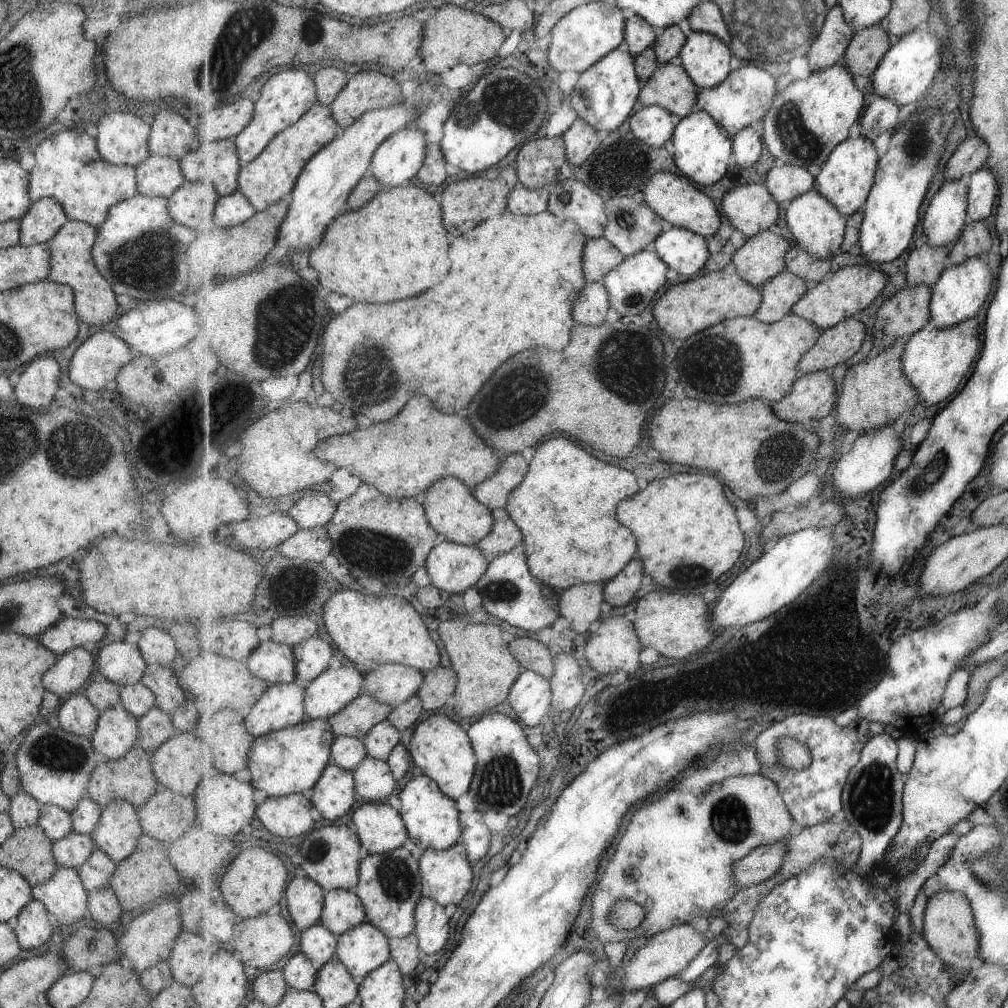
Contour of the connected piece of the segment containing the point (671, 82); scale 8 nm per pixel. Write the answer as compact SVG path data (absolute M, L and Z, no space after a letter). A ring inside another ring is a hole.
M659 64L655 74L644 84L640 102L645 107L659 105L669 112L677 114L681 119L689 116L698 106L700 89L683 65Z

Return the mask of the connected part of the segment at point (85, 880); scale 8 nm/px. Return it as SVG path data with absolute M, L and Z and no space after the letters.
M94 849L87 858L74 868L78 874L80 883L88 893L107 885L107 879L115 870L116 863L104 852Z

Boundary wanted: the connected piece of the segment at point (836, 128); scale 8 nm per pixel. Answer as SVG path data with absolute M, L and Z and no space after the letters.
M842 62L837 66L826 68L818 73L812 73L803 81L793 81L787 88L781 91L778 98L775 99L774 106L763 120L761 135L766 145L766 149L776 158L778 165L797 165L803 168L809 168L811 172L815 168L822 171L830 154L844 140L849 138L851 134L851 126L859 122L859 116L863 112L863 100L865 94L861 94L861 90L855 86L857 78L855 78L848 70L847 66Z

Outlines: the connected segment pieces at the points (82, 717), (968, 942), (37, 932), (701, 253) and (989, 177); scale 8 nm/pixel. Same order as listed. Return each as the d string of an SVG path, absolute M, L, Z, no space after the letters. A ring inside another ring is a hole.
M71 694L62 704L59 704L55 714L57 722L54 726L65 732L89 738L99 713L100 710L97 710L85 695Z
M941 891L929 900L924 913L923 932L930 945L946 962L950 973L959 983L966 979L973 966L979 964L979 939L981 936L974 917L971 901L965 893Z
M31 899L11 922L20 949L34 949L50 941L55 925L53 916L35 899Z
M673 226L655 239L652 248L659 253L664 261L681 276L695 277L699 274L709 256L708 239L695 232Z
M985 166L974 172L968 179L970 191L968 192L968 217L969 223L984 221L993 214L997 194L1001 193L1001 184Z

